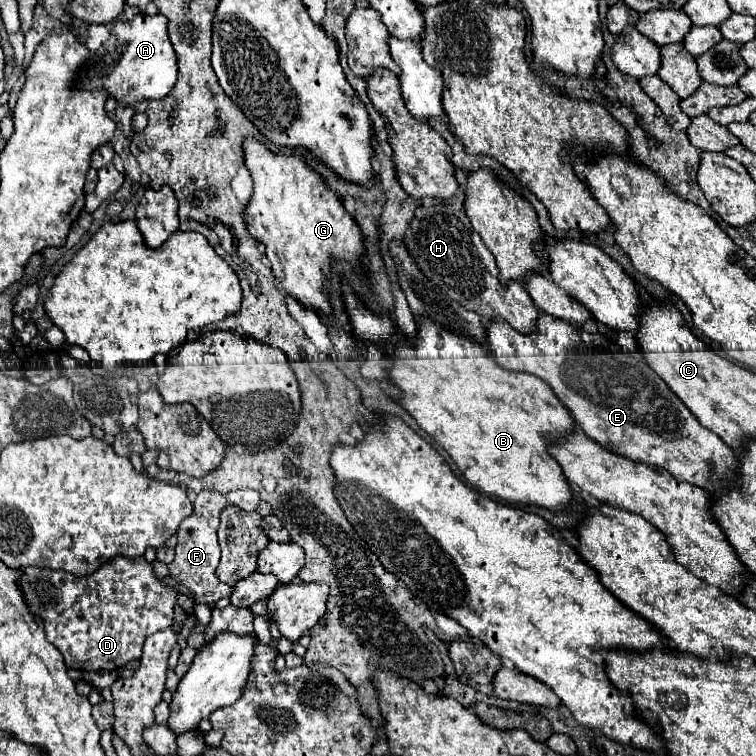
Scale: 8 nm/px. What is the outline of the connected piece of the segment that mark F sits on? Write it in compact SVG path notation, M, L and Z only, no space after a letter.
M240 489L240 491L228 491L228 493L220 493L220 491L200 491L194 497L194 513L184 519L178 527L178 545L176 545L176 559L168 565L170 567L170 575L174 579L178 579L180 585L192 589L194 599L198 603L216 603L222 597L230 597L232 587L222 583L214 571L218 567L220 561L220 545L216 545L216 531L218 531L218 523L220 523L220 513L224 507L234 505L242 511L254 511L260 503L260 493L252 491L252 489Z

